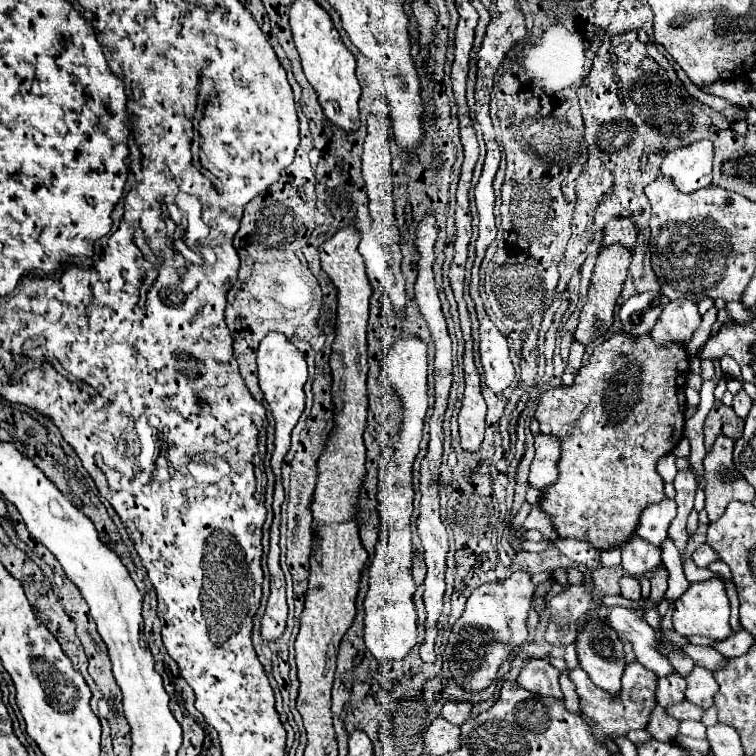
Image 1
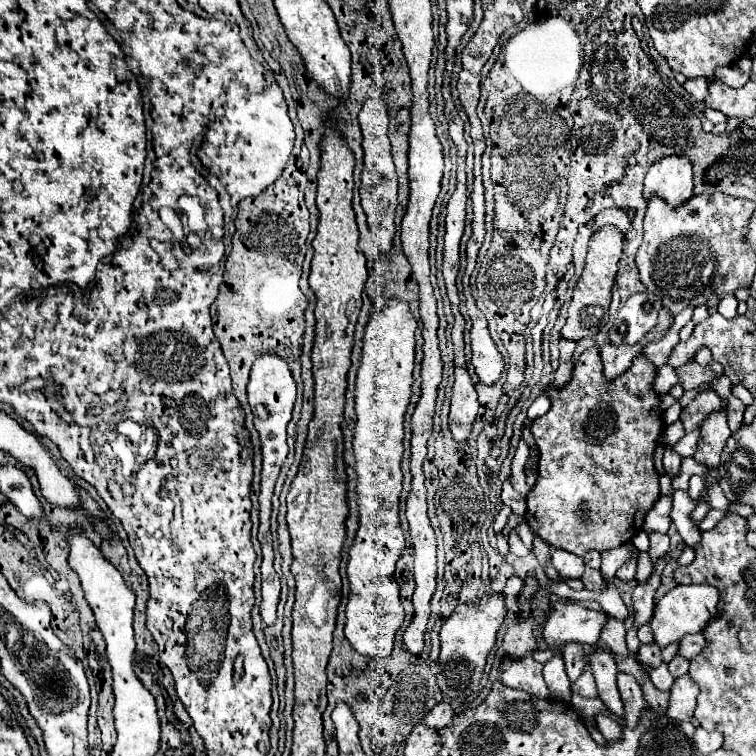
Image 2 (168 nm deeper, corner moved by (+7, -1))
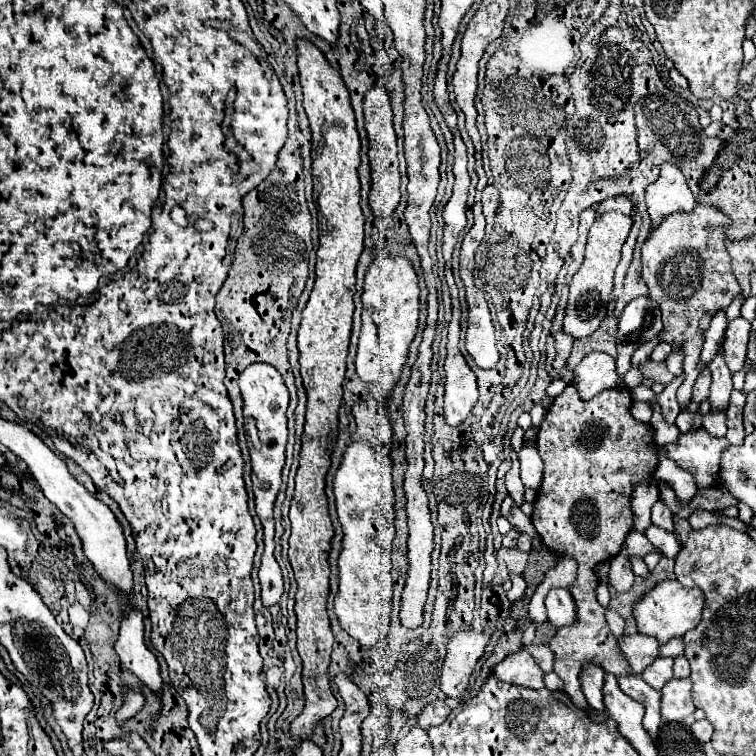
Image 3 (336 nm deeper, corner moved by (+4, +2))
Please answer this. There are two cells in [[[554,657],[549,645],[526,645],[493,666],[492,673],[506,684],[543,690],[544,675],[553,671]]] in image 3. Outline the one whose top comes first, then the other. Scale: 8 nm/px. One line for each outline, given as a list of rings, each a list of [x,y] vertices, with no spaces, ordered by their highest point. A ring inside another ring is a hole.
[[[529,645],[524,646],[523,650],[534,658],[536,664],[540,666],[542,671],[549,673],[553,671],[554,652],[550,650],[549,645]]]
[[[525,650],[508,654],[502,662],[493,666],[493,675],[499,681],[506,684],[533,688],[533,690],[545,689],[544,675],[534,658]]]

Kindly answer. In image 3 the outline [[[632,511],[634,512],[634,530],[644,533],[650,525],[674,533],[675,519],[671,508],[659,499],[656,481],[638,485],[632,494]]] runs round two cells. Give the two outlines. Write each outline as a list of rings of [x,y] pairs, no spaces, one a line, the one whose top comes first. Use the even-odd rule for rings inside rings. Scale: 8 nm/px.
[[[656,481],[638,485],[632,494],[632,511],[634,512],[634,530],[644,533],[651,525],[651,508],[659,500]]]
[[[659,499],[651,508],[651,525],[662,528],[666,531],[674,533],[675,519],[672,515],[671,508],[667,506],[665,501]]]

